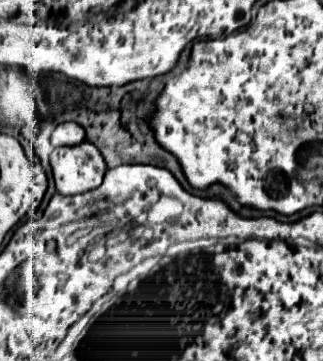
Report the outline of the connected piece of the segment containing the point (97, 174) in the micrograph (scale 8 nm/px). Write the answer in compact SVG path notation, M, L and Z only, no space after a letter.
M88 140L76 146L54 148L50 154L50 166L54 172L56 190L66 196L84 194L98 188L108 170L102 152Z

